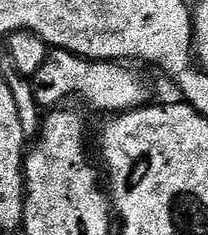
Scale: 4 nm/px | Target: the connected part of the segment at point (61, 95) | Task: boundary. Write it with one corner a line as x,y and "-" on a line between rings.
59,48
49,49
46,64
32,79
34,96
41,111
48,112
53,108
63,107
71,98
85,102
92,110
103,116
115,116
130,110
139,110
153,101
152,86
136,70
127,70
127,65
116,60
89,60
79,58
74,52

